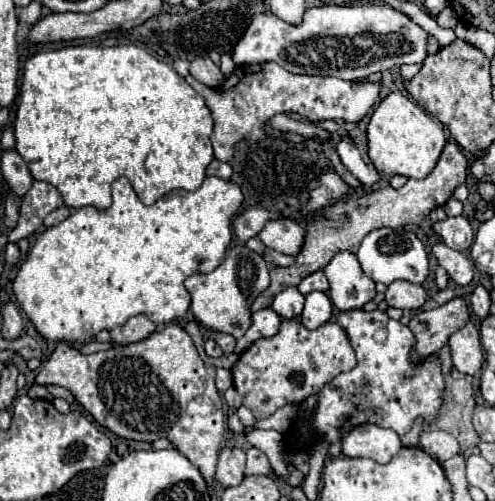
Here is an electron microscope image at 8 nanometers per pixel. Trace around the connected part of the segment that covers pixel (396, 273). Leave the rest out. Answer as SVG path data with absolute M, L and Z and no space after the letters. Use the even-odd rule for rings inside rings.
M390 227L370 231L364 237L356 255L358 255L362 271L376 283L380 281L384 285L390 285L396 279L404 279L404 281L420 285L428 277L428 253L424 249L424 243L418 239L414 231L390 229Z

